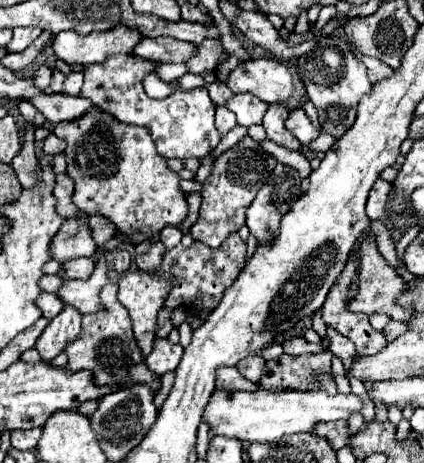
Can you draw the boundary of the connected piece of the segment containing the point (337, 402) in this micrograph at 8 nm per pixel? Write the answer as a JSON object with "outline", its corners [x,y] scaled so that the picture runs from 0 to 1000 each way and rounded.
{"outline":[[[606,840],[601,849],[583,844],[517,844],[498,853],[498,866],[488,870],[479,888],[479,909],[498,922],[502,940],[531,940],[564,952],[611,952],[611,957],[639,957],[658,952],[667,940],[691,935],[724,935],[748,909],[795,909],[795,905],[823,905],[833,892],[851,883],[851,862],[833,849],[809,853],[771,853],[767,844],[625,844]]]}

